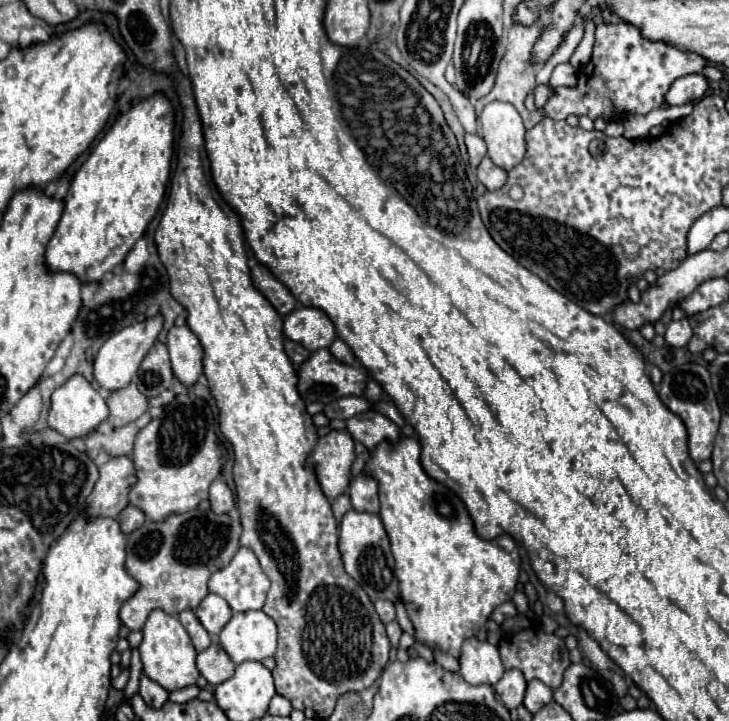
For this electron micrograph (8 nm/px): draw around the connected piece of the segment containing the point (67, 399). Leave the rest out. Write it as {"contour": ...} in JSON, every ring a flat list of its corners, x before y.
{"contour":[[72,376,66,384,62,384,52,394,52,406,48,414,48,426,62,434,64,438,84,438,88,432,96,430,108,418,108,406,104,396,90,386,82,376]]}

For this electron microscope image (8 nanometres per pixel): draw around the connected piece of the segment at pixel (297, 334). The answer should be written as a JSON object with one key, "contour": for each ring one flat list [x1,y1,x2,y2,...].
{"contour":[[300,306,284,318,284,336,314,352,328,348,336,338,336,330,322,310]]}

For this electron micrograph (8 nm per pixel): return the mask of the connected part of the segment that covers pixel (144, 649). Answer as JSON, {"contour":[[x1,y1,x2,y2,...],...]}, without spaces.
{"contour":[[154,610,146,620,142,634,144,634,144,640,138,650,140,650,142,664,144,664,144,674,150,680,158,682,168,692,196,684,196,680,200,676,198,668,196,668,196,650,190,642,190,636,186,634,184,626,180,624,180,620,176,616,170,616,164,610]]}

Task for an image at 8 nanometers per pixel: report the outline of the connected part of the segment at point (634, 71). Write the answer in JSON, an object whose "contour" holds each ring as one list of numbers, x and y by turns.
{"contour":[[598,22,594,52,588,66,578,72,578,84,574,88,556,88,542,110,556,120,566,120,568,114,590,116,592,120,598,116,610,120,622,114,648,114,654,108,666,108,664,94,676,78,702,72,704,66,706,60,702,56,682,52,664,42,650,42,626,22]]}

